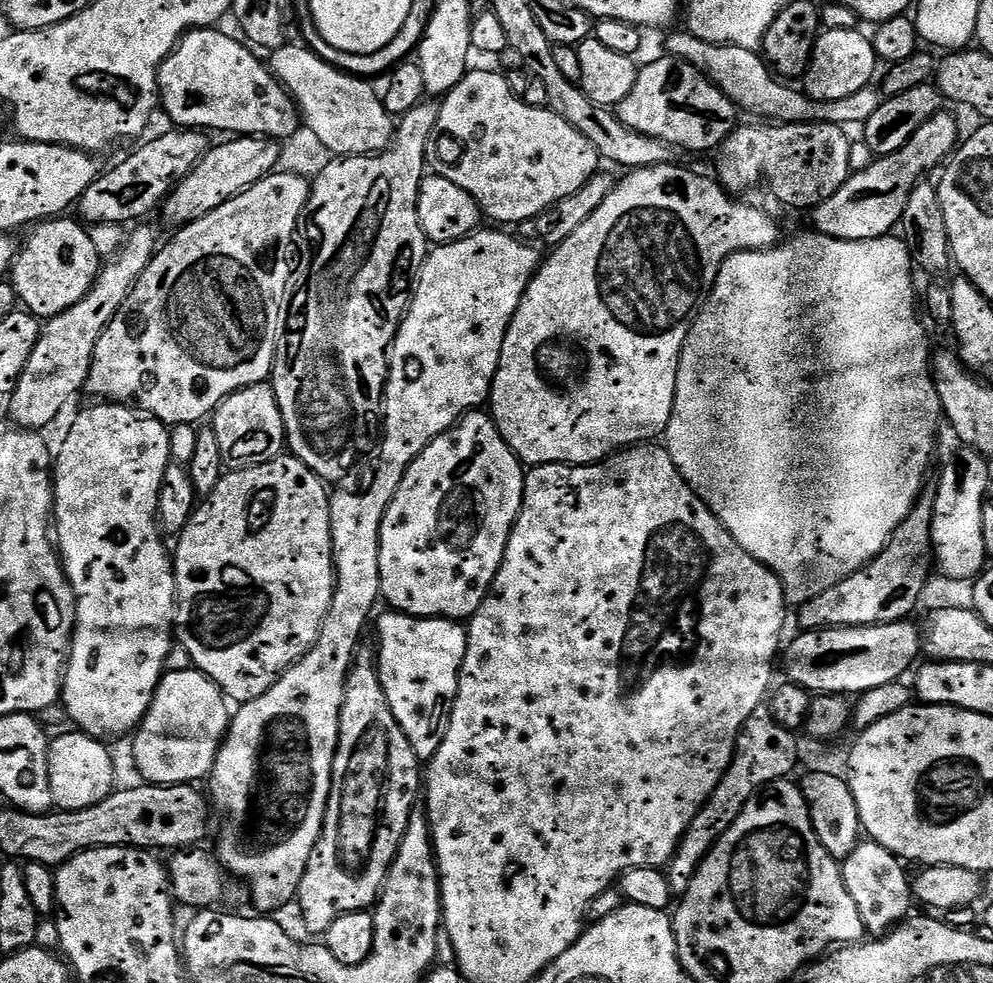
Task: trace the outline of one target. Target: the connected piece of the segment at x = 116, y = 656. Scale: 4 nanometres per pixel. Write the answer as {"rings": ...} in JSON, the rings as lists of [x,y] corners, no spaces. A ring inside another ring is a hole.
{"rings":[[[96,402],[93,404],[96,404],[93,408],[77,414],[72,429],[65,434],[64,441],[60,444],[60,453],[58,451],[55,453],[52,469],[54,543],[60,553],[60,563],[64,565],[64,573],[67,574],[70,586],[76,595],[76,624],[72,627],[72,644],[68,647],[68,659],[64,665],[62,703],[68,712],[69,721],[79,731],[87,736],[93,736],[96,740],[112,742],[119,737],[127,737],[146,715],[152,702],[153,692],[166,673],[167,656],[174,647],[176,569],[169,545],[168,548],[164,545],[165,537],[158,523],[160,487],[170,463],[170,438],[168,437],[169,429],[160,420],[151,414],[141,414],[127,403]]]}

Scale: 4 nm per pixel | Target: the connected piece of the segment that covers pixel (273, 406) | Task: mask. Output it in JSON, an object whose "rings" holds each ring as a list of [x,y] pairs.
{"rings":[[[271,383],[251,384],[230,394],[217,406],[210,420],[215,430],[218,446],[222,446],[222,458],[229,469],[253,468],[275,460],[286,448],[282,410],[278,410],[278,398]]]}

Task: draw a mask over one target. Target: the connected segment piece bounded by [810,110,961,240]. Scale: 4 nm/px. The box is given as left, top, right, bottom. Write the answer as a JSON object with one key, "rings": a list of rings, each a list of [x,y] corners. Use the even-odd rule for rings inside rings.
{"rings":[[[947,110],[937,112],[897,152],[873,159],[872,165],[866,170],[851,173],[848,181],[837,192],[830,194],[830,198],[811,209],[812,224],[816,227],[813,229],[829,240],[873,240],[889,235],[899,225],[902,210],[906,210],[906,198],[910,198],[913,189],[927,177],[924,175],[931,168],[939,169],[951,157],[958,147],[958,141],[961,139],[959,136],[960,128],[956,125],[955,118]]]}

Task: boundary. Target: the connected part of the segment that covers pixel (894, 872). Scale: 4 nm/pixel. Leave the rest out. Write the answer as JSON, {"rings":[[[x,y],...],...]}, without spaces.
{"rings":[[[871,838],[860,843],[854,854],[842,862],[844,885],[858,906],[858,914],[862,914],[864,930],[869,937],[879,938],[909,919],[911,912],[908,911],[914,905],[914,888],[903,867],[900,857]]]}

